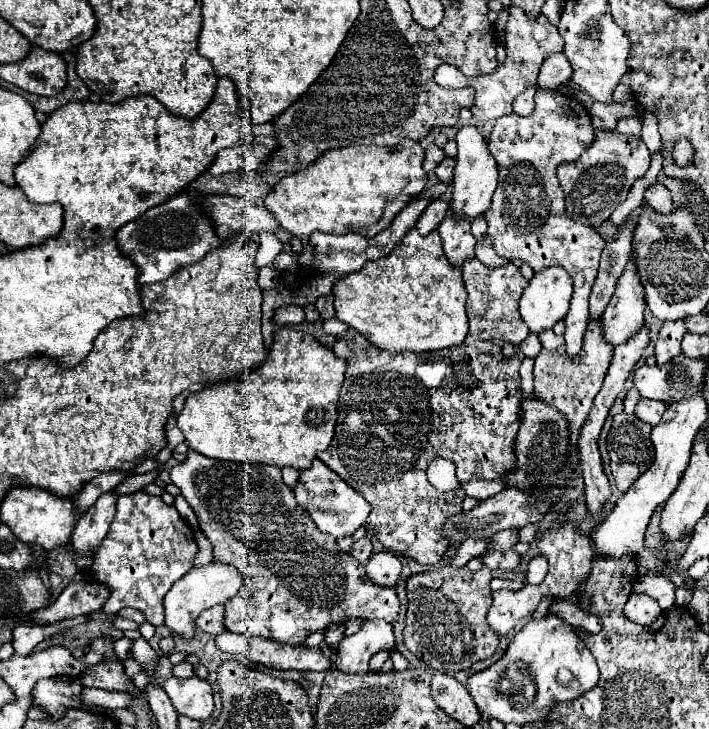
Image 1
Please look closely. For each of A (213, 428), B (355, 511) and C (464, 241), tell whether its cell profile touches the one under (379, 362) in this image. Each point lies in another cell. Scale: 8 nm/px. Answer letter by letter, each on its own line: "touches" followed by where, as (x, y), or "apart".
A: touches (337, 401)
B: touches (349, 485)
C: touches (467, 260)

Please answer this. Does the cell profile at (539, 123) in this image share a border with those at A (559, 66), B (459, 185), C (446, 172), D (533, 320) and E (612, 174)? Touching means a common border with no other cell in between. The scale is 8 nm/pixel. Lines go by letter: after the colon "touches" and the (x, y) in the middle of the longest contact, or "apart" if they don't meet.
A: touches (548, 89)
B: touches (497, 171)
C: apart
D: touches (571, 281)
E: touches (563, 190)

